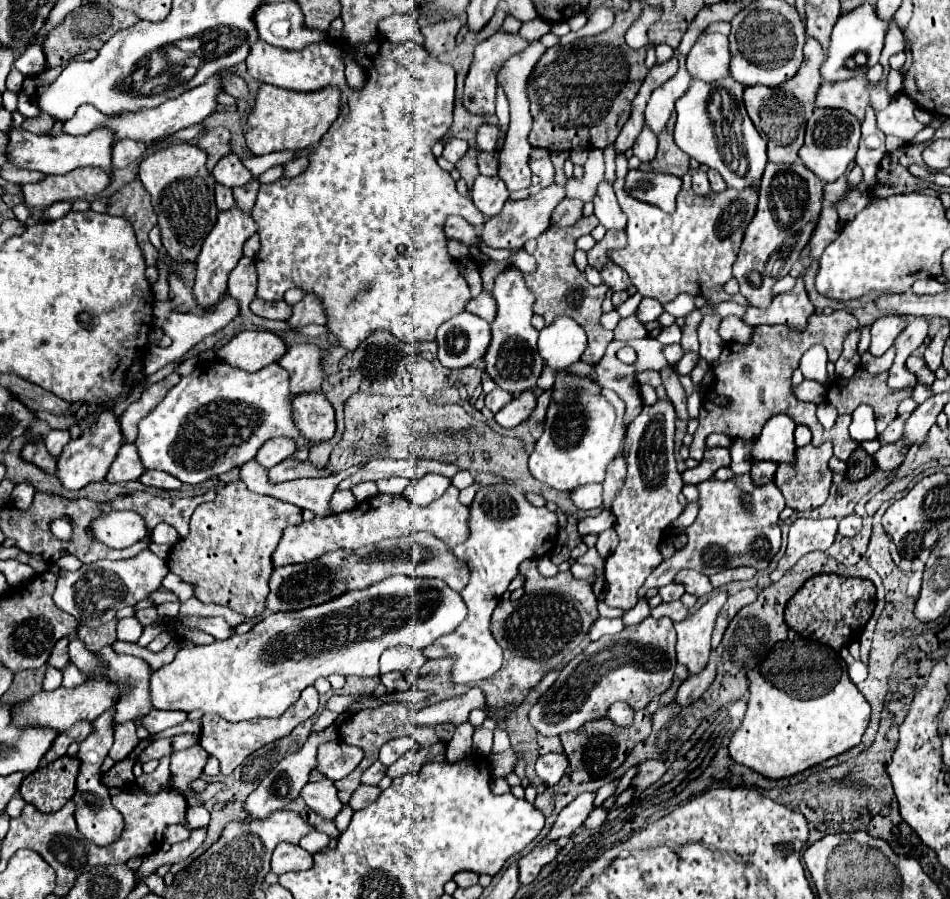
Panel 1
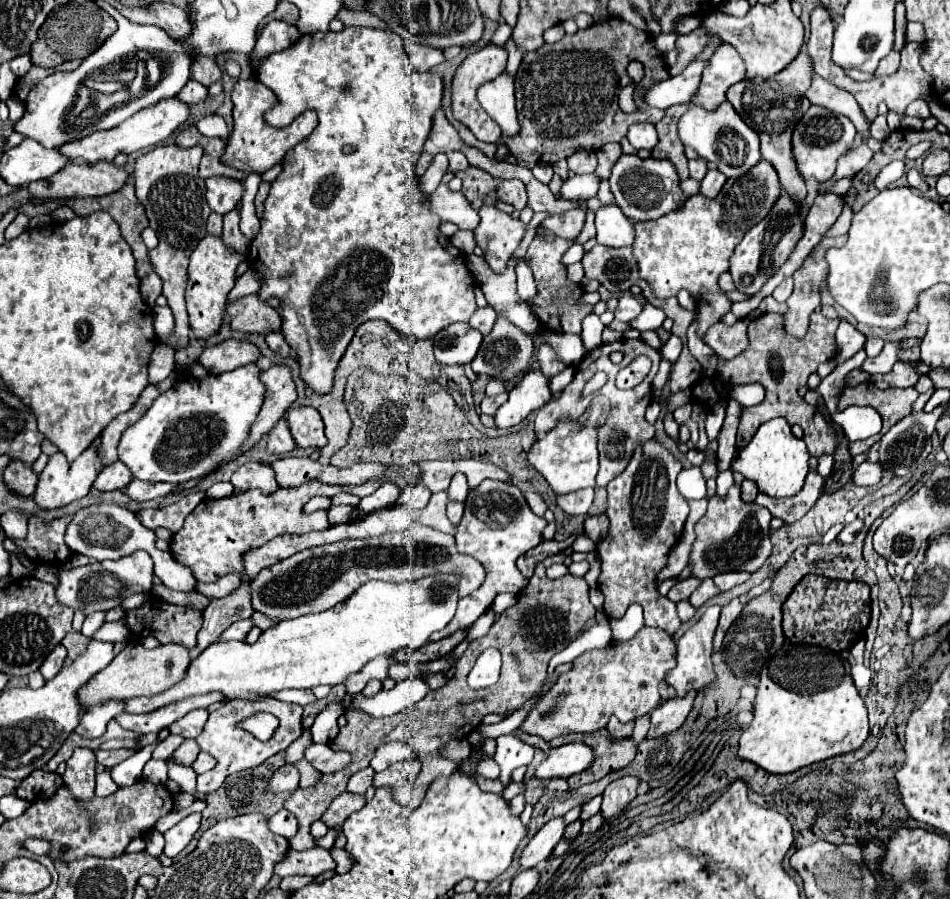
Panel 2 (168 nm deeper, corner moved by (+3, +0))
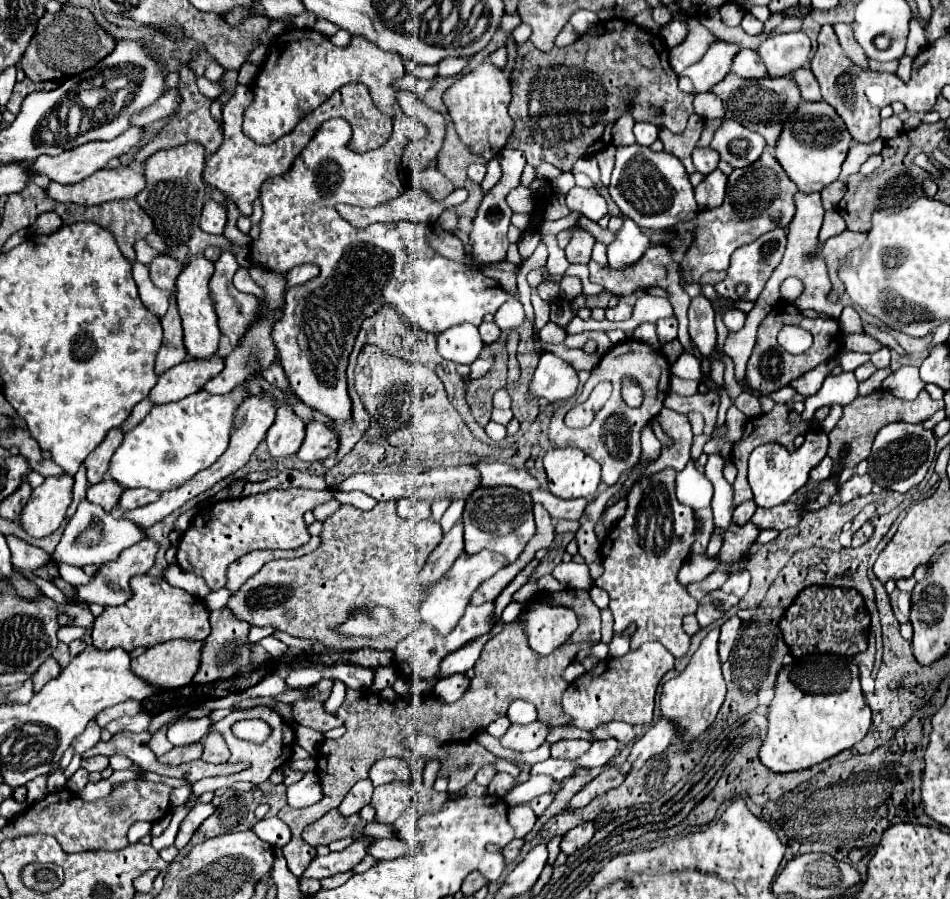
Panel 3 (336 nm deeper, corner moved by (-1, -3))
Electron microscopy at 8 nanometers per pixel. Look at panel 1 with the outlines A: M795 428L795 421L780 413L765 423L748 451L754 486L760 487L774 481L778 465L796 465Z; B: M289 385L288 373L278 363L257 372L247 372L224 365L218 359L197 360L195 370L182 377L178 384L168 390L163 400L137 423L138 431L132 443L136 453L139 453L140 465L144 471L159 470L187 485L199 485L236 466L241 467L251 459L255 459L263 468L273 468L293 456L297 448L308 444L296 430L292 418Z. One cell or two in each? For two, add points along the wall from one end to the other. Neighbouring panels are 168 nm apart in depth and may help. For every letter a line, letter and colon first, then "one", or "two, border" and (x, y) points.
A: two, border (751, 465), (761, 460), (773, 461), (777, 465)
B: two, border (298, 447), (288, 436), (273, 437), (268, 439), (257, 450), (255, 458)

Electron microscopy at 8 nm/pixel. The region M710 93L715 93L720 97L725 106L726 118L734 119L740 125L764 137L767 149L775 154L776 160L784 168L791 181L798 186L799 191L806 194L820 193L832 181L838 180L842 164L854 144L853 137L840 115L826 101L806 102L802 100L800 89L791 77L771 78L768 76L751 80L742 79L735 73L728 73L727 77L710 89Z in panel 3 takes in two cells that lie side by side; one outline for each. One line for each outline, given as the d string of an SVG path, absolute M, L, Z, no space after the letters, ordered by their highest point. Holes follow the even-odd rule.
M728 73L719 84L710 89L720 97L725 106L725 116L734 119L740 125L760 133L767 143L769 152L775 152L776 141L779 140L783 123L792 112L796 112L799 103L802 101L800 89L796 82L789 76L780 78L766 77L763 79L742 79L735 73Z
M802 100L796 112L790 113L783 123L776 141L775 158L786 175L803 193L820 193L832 181L838 180L842 164L854 142L846 124L826 101Z

